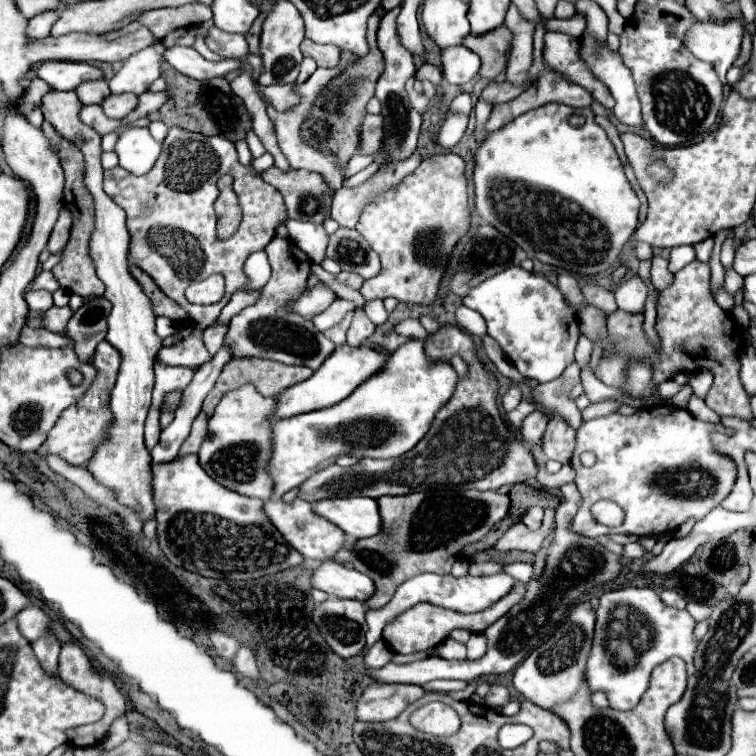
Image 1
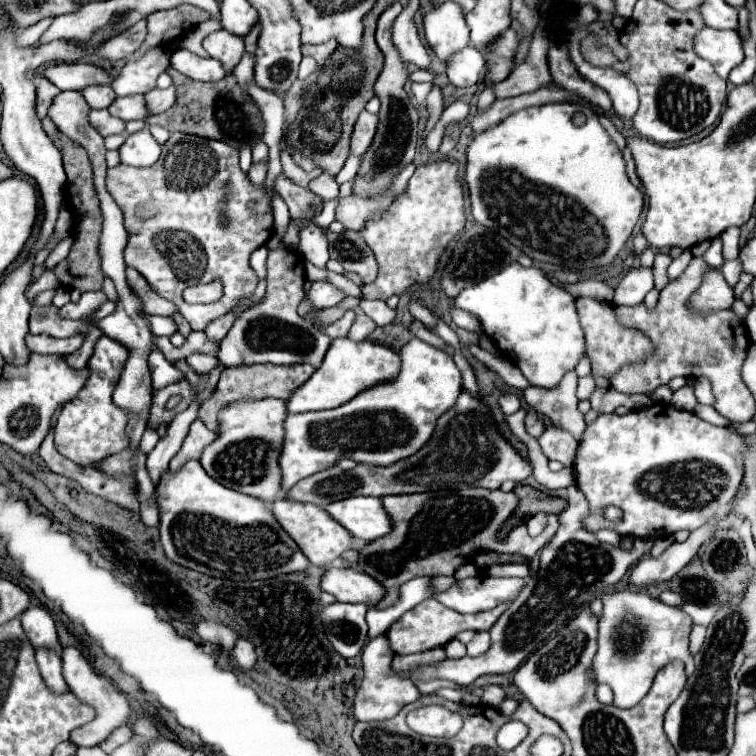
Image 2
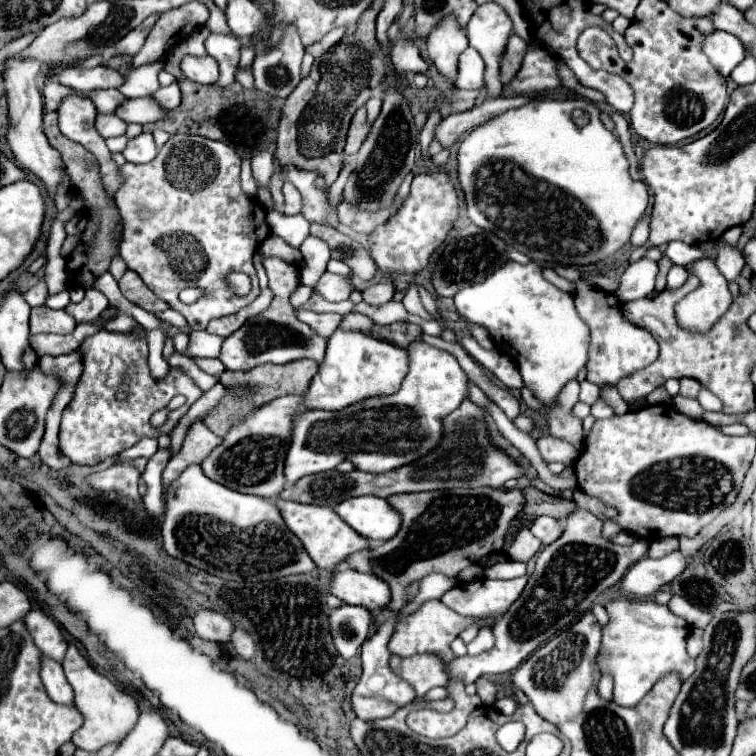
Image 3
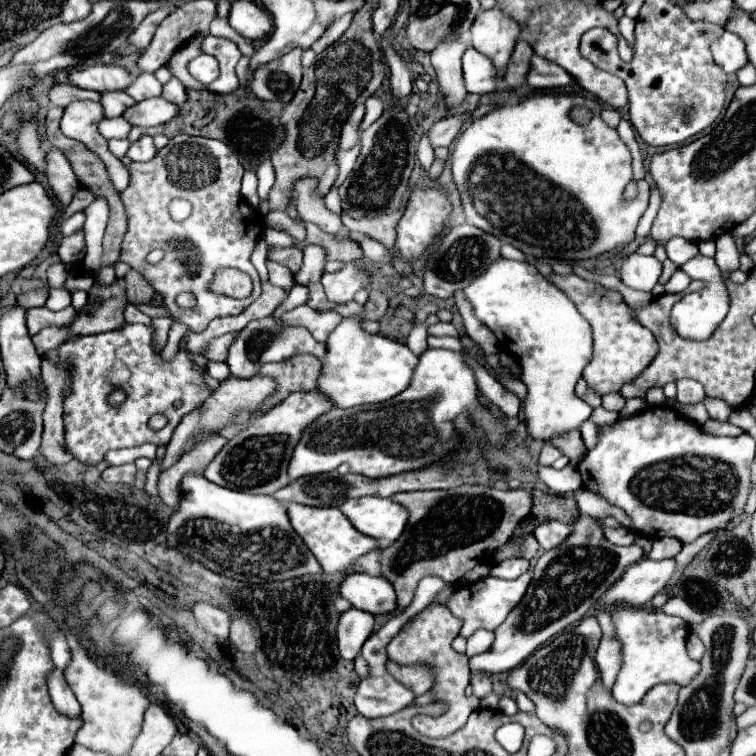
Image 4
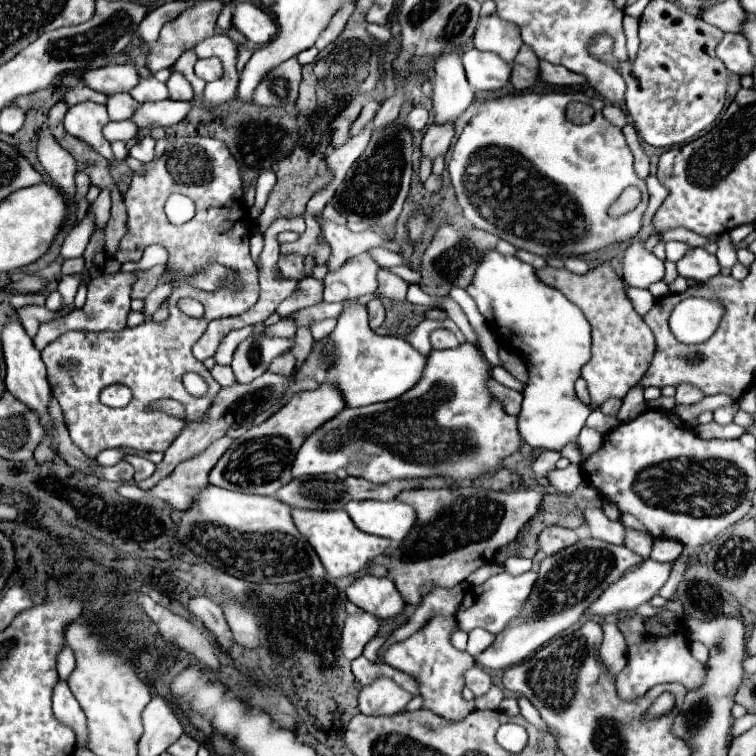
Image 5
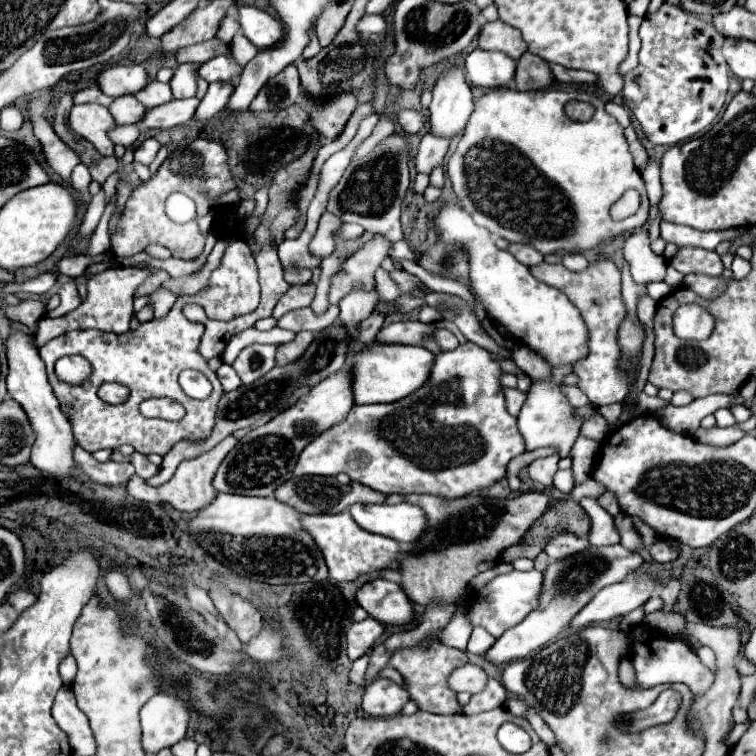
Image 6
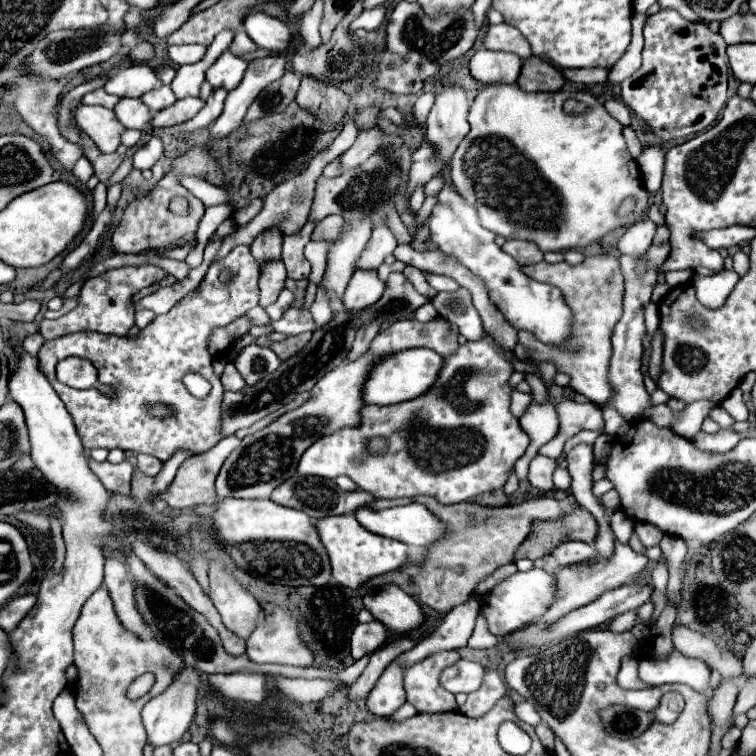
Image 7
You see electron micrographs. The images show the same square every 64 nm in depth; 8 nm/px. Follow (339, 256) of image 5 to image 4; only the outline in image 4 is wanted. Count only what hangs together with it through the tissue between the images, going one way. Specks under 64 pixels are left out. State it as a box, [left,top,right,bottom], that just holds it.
[296,180,348,238]

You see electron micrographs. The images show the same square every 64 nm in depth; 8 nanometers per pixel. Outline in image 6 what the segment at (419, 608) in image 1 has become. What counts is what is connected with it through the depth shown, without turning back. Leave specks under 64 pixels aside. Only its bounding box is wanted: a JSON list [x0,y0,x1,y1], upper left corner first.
[390,630,470,714]

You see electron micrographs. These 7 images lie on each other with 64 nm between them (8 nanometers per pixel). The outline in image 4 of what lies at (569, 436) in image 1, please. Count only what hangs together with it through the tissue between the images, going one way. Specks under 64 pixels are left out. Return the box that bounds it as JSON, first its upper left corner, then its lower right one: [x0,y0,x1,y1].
[538,444,562,466]

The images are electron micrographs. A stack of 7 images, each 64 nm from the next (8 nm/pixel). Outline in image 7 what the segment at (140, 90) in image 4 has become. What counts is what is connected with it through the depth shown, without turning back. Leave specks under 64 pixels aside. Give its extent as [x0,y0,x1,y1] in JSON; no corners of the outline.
[140,86,176,112]

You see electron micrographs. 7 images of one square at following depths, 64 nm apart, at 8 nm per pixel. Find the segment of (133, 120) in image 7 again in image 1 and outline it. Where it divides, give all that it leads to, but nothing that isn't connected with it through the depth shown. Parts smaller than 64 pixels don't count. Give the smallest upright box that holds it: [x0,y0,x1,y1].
[76,78,110,104]

